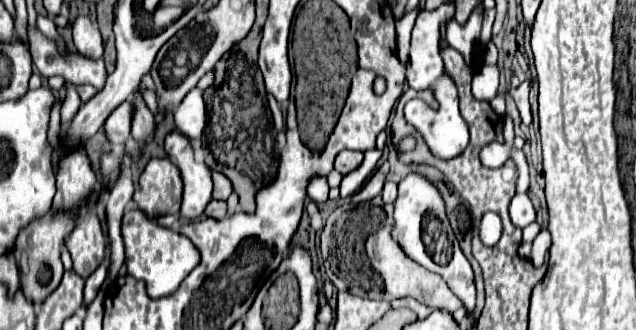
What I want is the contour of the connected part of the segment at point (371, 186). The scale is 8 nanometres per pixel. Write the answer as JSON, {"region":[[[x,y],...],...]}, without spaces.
{"region":[[[382,163],[380,169],[372,175],[372,179],[370,179],[358,193],[352,195],[352,201],[354,201],[354,203],[362,203],[362,201],[374,199],[374,197],[382,191],[382,187],[384,187],[386,175],[388,175],[388,163]]]}

